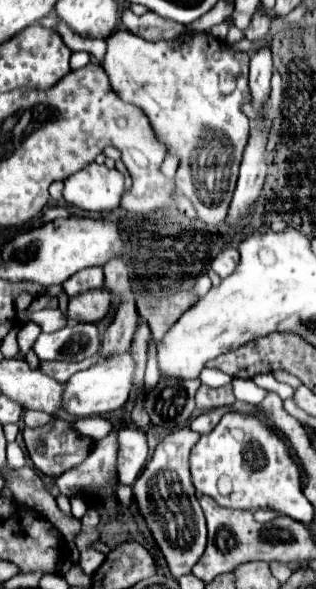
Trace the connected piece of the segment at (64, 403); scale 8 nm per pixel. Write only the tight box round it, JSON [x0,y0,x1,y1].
[61,353,135,417]

